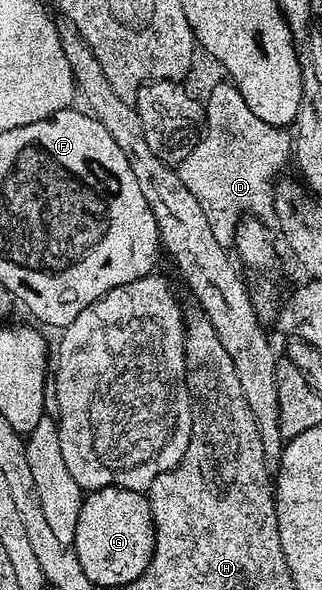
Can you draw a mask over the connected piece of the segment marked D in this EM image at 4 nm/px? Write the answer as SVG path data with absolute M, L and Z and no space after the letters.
M247 110L242 111L242 116L238 118L237 128L234 132L225 130L213 130L203 138L198 139L195 150L187 154L187 158L179 165L181 180L195 194L195 198L203 206L207 214L207 222L211 222L211 231L215 238L226 246L232 245L237 239L237 225L241 223L246 214L261 218L273 211L273 184L275 175L281 168L281 160L290 159L291 140L284 135L284 131L269 127L263 124L255 114Z

